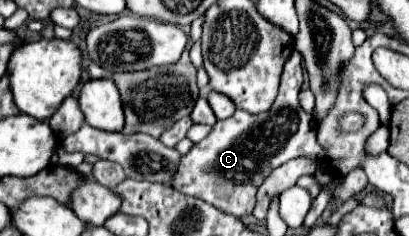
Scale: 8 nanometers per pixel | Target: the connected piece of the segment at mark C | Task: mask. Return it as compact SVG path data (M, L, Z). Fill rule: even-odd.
M292 51L284 65L280 91L274 105L260 115L250 115L248 111L238 109L230 119L218 121L212 133L182 157L172 187L184 195L204 199L206 203L212 203L230 215L246 217L254 209L256 189L272 169L294 157L326 157L324 149L316 141L314 117L306 113L298 103L302 81L302 55Z

